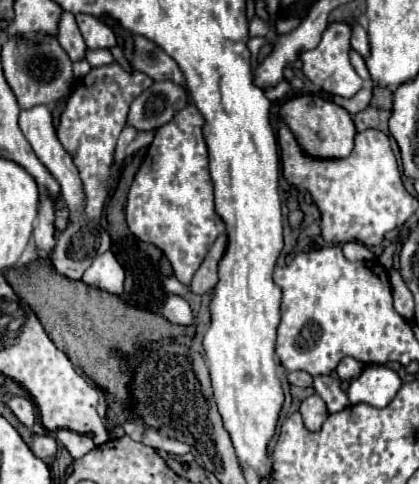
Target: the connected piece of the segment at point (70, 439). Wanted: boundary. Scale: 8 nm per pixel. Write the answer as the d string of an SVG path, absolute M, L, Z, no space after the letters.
M59 429L55 435L65 445L65 449L71 453L73 459L81 459L95 447L95 443L89 435L81 435L81 433L75 433L69 429Z

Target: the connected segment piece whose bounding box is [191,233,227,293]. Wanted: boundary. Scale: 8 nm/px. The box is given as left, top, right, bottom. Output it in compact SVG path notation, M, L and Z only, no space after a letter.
M223 233L211 245L211 249L205 255L201 267L193 275L193 281L191 281L191 291L193 293L207 293L207 291L211 291L215 287L215 283L217 283L217 265L221 261L225 249L227 249L227 235Z

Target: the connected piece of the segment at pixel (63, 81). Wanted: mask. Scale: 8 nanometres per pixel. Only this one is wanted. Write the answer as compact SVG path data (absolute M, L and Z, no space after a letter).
M11 39L3 45L3 71L7 73L7 83L15 93L21 109L31 109L35 105L47 105L63 99L69 93L73 71L71 59L61 49L57 39L47 39L43 47L23 47L23 43L11 43Z

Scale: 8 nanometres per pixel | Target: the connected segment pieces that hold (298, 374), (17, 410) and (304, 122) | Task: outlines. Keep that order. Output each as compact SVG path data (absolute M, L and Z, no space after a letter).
M295 371L295 373L289 373L289 383L291 385L297 385L297 387L311 387L313 385L313 377L307 375L305 371Z
M13 395L13 399L9 399L7 405L11 407L11 411L17 415L17 419L19 419L25 427L29 427L29 429L33 427L33 421L35 421L35 405L33 405L29 399Z
M297 95L283 103L279 117L293 133L295 141L301 147L301 153L311 159L343 159L353 151L355 125L353 117L333 101L321 99L319 95Z

